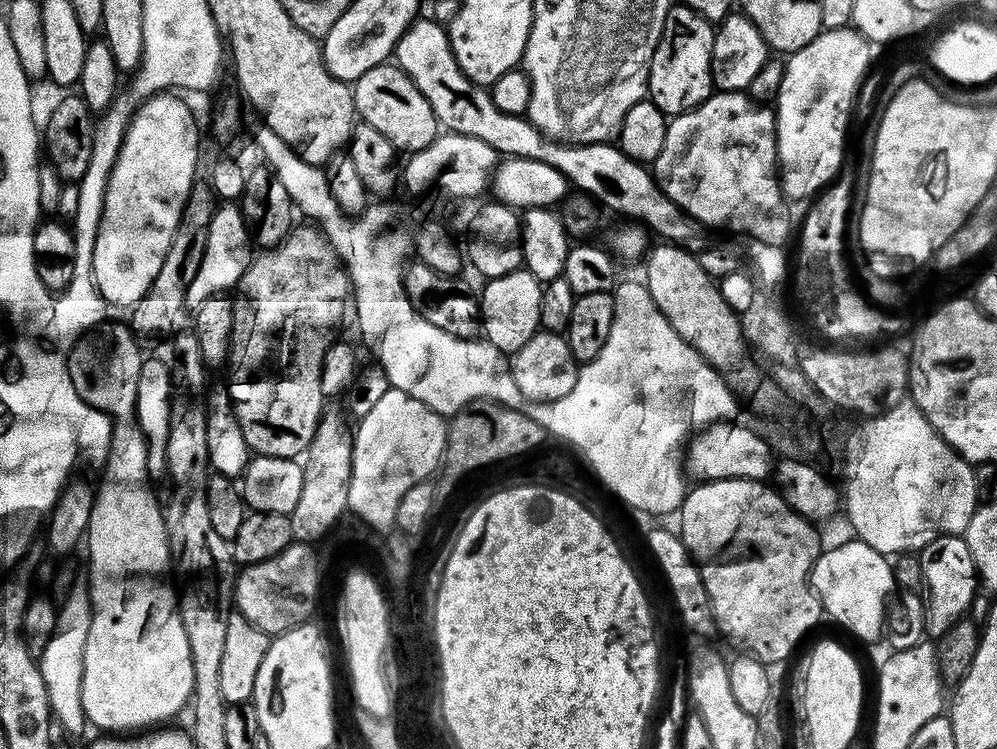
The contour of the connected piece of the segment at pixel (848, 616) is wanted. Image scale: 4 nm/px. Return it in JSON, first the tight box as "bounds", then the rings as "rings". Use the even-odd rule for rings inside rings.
{"bounds":[810,538,896,640],"rings":[[[849,538],[837,548],[825,547],[812,565],[810,583],[820,599],[821,609],[860,640],[876,640],[885,631],[885,615],[893,599],[892,587],[896,584],[888,560],[889,557],[874,550],[874,546]]]}

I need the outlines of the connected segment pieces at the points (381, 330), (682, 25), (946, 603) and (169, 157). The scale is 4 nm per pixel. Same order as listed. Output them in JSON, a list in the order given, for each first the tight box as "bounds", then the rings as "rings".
[{"bounds":[256,126,520,418],"rings":[[[260,126],[256,132],[256,140],[264,151],[267,167],[278,174],[282,186],[286,186],[286,194],[290,194],[293,205],[309,216],[328,238],[328,243],[336,249],[341,261],[348,269],[351,291],[354,293],[354,308],[360,319],[360,332],[366,343],[372,347],[375,359],[384,367],[391,387],[402,390],[426,406],[430,406],[438,415],[451,418],[461,412],[467,404],[476,400],[495,400],[506,408],[516,408],[520,399],[520,390],[514,380],[507,355],[485,338],[465,338],[455,332],[447,332],[434,322],[430,322],[408,300],[406,291],[406,261],[414,248],[414,236],[404,229],[404,212],[396,204],[390,202],[372,202],[359,214],[343,211],[340,203],[330,194],[328,173],[323,167],[304,160],[278,134],[274,134],[266,126]]]},{"bounds":[648,2,713,118],"rings":[[[676,2],[666,14],[661,40],[652,55],[648,71],[648,96],[658,105],[665,116],[671,118],[697,108],[703,100],[713,95],[712,41],[713,25],[709,17],[689,7],[687,3]]]},{"bounds":[919,535,978,638],"rings":[[[963,535],[934,538],[919,549],[919,556],[920,572],[924,575],[925,586],[928,587],[926,628],[929,633],[932,631],[936,638],[940,638],[971,609],[972,601],[978,595],[976,563],[970,554],[970,546],[966,546]]]},{"bounds":[92,94,200,306],"rings":[[[153,94],[132,114],[132,120],[125,130],[124,140],[121,142],[120,152],[117,155],[116,164],[108,176],[108,184],[104,188],[104,207],[99,211],[99,221],[96,226],[96,241],[93,246],[92,273],[95,276],[95,283],[99,293],[109,305],[125,304],[131,306],[146,294],[150,282],[158,275],[158,270],[162,270],[162,258],[166,258],[166,250],[170,250],[170,238],[174,238],[174,230],[180,221],[180,215],[184,209],[184,204],[191,194],[196,176],[196,163],[200,160],[200,132],[196,129],[196,120],[192,117],[192,112],[176,96],[172,94]]]}]

